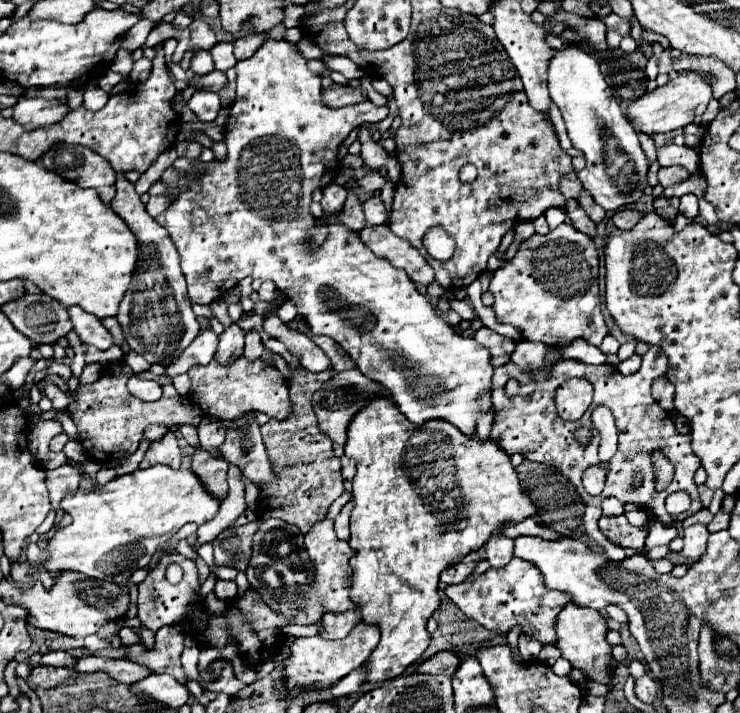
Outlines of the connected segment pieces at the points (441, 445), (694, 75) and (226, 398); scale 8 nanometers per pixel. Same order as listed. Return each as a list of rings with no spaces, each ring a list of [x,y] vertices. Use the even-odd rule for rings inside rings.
[[[375,395],[373,399],[369,399],[367,403],[365,403],[365,407],[361,409],[361,411],[357,411],[355,413],[355,417],[351,419],[351,423],[349,423],[349,427],[347,427],[347,443],[345,443],[345,455],[349,457],[349,459],[353,459],[355,463],[357,463],[357,475],[355,475],[355,479],[353,479],[353,503],[355,503],[355,509],[353,509],[353,513],[351,513],[351,539],[349,539],[349,545],[357,551],[355,553],[355,557],[351,557],[351,567],[353,567],[353,585],[351,585],[351,599],[353,599],[353,603],[361,609],[361,621],[363,623],[369,623],[369,625],[379,625],[379,629],[381,629],[381,641],[377,643],[377,647],[375,647],[375,651],[371,653],[371,657],[367,659],[367,669],[369,669],[369,677],[367,677],[367,681],[381,681],[381,679],[393,679],[393,677],[399,677],[411,663],[415,663],[415,661],[419,661],[421,659],[421,655],[423,655],[423,651],[427,649],[427,645],[429,645],[429,633],[425,631],[425,623],[427,623],[427,619],[431,617],[431,613],[439,607],[439,589],[437,589],[437,585],[439,585],[439,575],[441,575],[441,571],[443,569],[447,569],[447,567],[451,567],[451,565],[455,565],[455,563],[459,563],[467,553],[471,553],[471,551],[477,551],[477,549],[481,549],[485,543],[487,543],[487,539],[493,535],[493,533],[497,533],[497,529],[503,525],[503,523],[511,523],[511,521],[521,521],[521,519],[525,519],[525,517],[535,517],[537,521],[541,521],[539,519],[539,515],[537,515],[537,507],[531,503],[531,499],[523,493],[523,489],[521,489],[521,485],[519,485],[519,479],[517,479],[517,473],[515,473],[515,469],[513,469],[513,465],[511,465],[511,461],[509,461],[509,455],[497,445],[497,443],[493,443],[493,439],[489,437],[489,439],[485,439],[485,441],[481,441],[477,435],[465,435],[465,433],[461,433],[457,427],[453,427],[451,423],[447,423],[447,421],[443,421],[443,419],[431,419],[431,421],[427,421],[425,425],[413,425],[409,419],[405,419],[405,415],[399,411],[399,407],[387,397],[387,395]],[[429,479],[431,479],[431,483],[437,483],[437,487],[433,487],[433,489],[429,489]]]
[[[689,71],[689,73],[681,73],[677,79],[671,79],[667,85],[657,87],[655,91],[645,93],[637,101],[633,101],[627,109],[627,117],[633,123],[633,127],[641,133],[649,133],[649,135],[669,133],[693,123],[695,117],[703,115],[711,97],[713,97],[711,81],[697,71]]]
[[[211,359],[209,365],[195,365],[187,371],[191,377],[191,391],[189,401],[199,405],[205,415],[223,417],[223,419],[237,419],[241,413],[247,411],[261,411],[275,419],[285,419],[291,411],[287,381],[281,377],[277,367],[267,365],[263,359],[241,359],[221,365],[217,359]]]

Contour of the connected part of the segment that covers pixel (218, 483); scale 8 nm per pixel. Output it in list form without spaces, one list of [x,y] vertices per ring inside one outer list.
[[[195,447],[193,453],[193,461],[191,461],[191,471],[201,475],[205,487],[209,487],[209,491],[213,491],[215,495],[221,495],[221,499],[227,495],[227,463],[209,455],[205,449]]]

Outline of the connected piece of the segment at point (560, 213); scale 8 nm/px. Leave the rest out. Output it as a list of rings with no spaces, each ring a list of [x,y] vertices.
[[[551,207],[551,209],[545,211],[545,219],[547,219],[549,227],[555,229],[555,227],[559,227],[565,221],[565,211],[563,209],[557,209],[557,207]]]

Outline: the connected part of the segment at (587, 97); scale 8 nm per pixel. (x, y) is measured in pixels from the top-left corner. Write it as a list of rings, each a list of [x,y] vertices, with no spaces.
[[[567,45],[563,51],[553,51],[547,81],[551,99],[561,109],[573,147],[579,147],[585,153],[587,165],[577,173],[583,187],[605,211],[617,211],[623,205],[635,203],[647,185],[645,175],[649,161],[641,151],[637,133],[621,111],[613,89],[599,71],[599,61],[595,55],[577,45]]]

